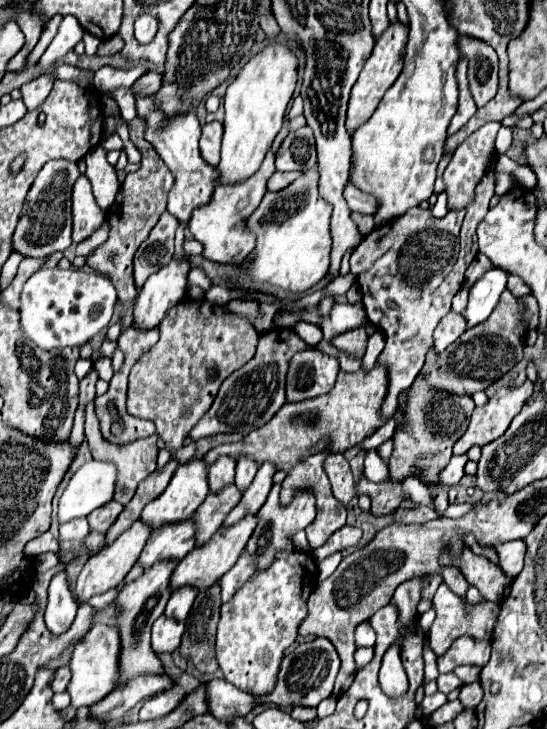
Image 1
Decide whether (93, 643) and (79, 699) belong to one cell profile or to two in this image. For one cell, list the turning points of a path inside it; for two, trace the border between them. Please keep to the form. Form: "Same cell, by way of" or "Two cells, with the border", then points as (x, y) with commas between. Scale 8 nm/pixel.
Same cell, by way of (90, 671)

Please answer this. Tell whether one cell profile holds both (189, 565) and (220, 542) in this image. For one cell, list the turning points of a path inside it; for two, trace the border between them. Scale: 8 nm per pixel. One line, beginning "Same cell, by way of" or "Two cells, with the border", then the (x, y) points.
Same cell, by way of (203, 553)

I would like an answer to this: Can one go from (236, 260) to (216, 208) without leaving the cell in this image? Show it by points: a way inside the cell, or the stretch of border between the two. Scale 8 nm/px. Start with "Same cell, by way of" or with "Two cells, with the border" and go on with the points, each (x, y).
Same cell, by way of (223, 255)

